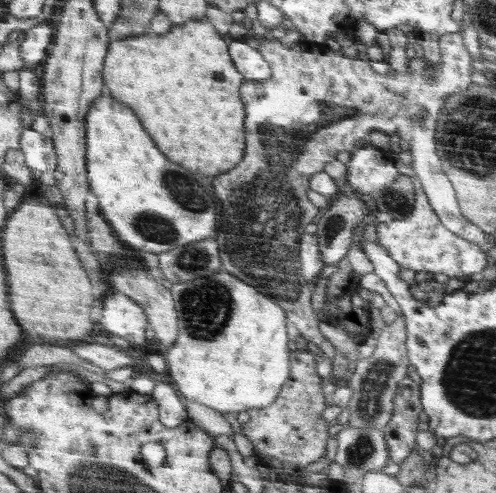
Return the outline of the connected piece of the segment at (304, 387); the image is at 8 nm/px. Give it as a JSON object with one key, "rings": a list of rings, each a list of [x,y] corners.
{"rings":[[[296,350],[290,367],[290,382],[282,387],[277,401],[263,409],[246,411],[250,416],[248,423],[237,428],[251,441],[259,463],[270,469],[280,469],[287,475],[326,455],[327,431],[332,426],[332,423],[322,420],[328,398],[324,397],[325,380],[316,373],[314,356],[308,350]]]}

